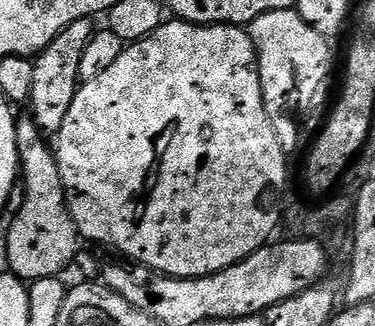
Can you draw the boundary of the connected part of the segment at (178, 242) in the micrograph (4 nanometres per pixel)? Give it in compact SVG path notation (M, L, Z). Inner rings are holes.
M171 19L149 36L130 42L117 63L112 63L103 74L97 75L97 79L89 79L80 84L69 107L69 115L65 115L65 123L61 123L61 131L53 141L55 162L59 164L63 189L67 193L67 207L71 211L71 218L75 220L80 238L87 240L88 237L91 241L112 245L124 253L124 258L148 265L164 277L208 277L244 261L253 255L253 251L268 244L276 236L275 217L263 210L263 192L270 185L283 185L287 181L289 157L284 153L281 143L277 143L273 129L267 129L268 119L269 115L265 115L259 64L255 58L255 44L251 42L251 34L246 28L218 23L192 25L189 21Z

